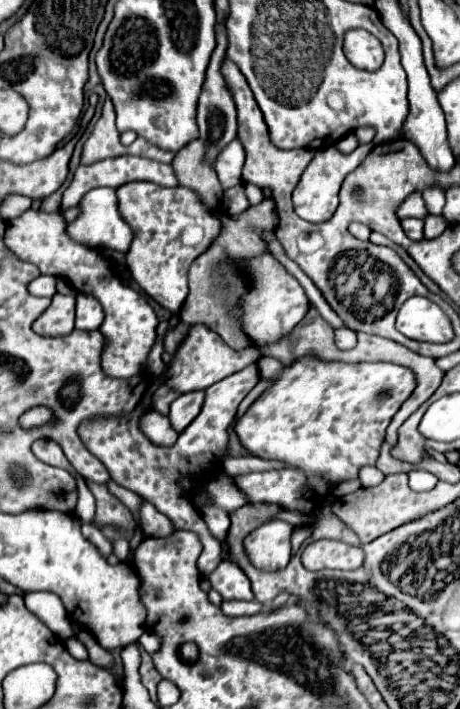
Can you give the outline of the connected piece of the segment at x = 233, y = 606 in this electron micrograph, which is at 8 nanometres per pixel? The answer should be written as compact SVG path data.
M231 600L231 602L223 602L221 610L227 616L255 616L263 610L263 606L257 600L251 602L243 602L243 600Z

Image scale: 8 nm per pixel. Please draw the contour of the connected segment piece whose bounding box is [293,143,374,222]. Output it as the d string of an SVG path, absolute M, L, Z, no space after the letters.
M373 143L360 144L357 150L353 150L351 154L341 154L335 146L327 146L327 148L317 150L315 156L313 156L313 160L309 162L307 170L303 172L297 188L293 190L295 212L297 212L303 220L307 220L307 222L325 222L325 220L329 220L329 218L333 216L337 204L339 204L337 192L339 192L339 188L341 188L343 178L361 164L373 147Z

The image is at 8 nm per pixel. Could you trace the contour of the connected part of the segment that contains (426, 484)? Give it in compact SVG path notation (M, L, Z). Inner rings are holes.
M423 470L409 472L409 486L415 492L427 492L435 487L438 479L431 473Z

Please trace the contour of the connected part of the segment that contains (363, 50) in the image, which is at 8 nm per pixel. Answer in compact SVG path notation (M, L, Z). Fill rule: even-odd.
M363 29L349 30L345 34L343 52L353 66L363 70L377 70L383 64L381 42Z

